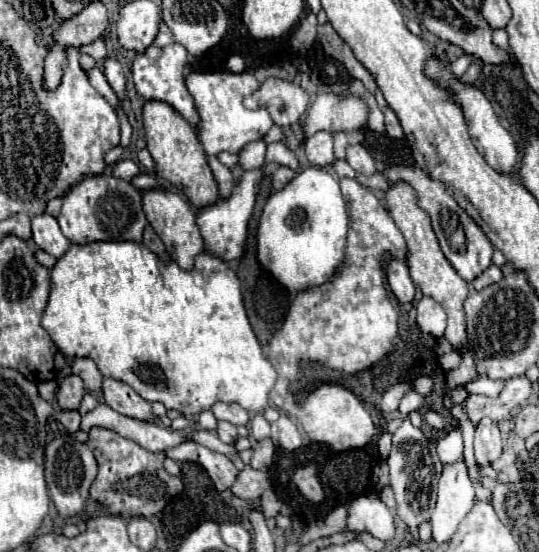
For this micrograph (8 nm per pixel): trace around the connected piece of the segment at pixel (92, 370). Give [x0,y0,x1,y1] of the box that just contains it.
[72,358,104,392]

